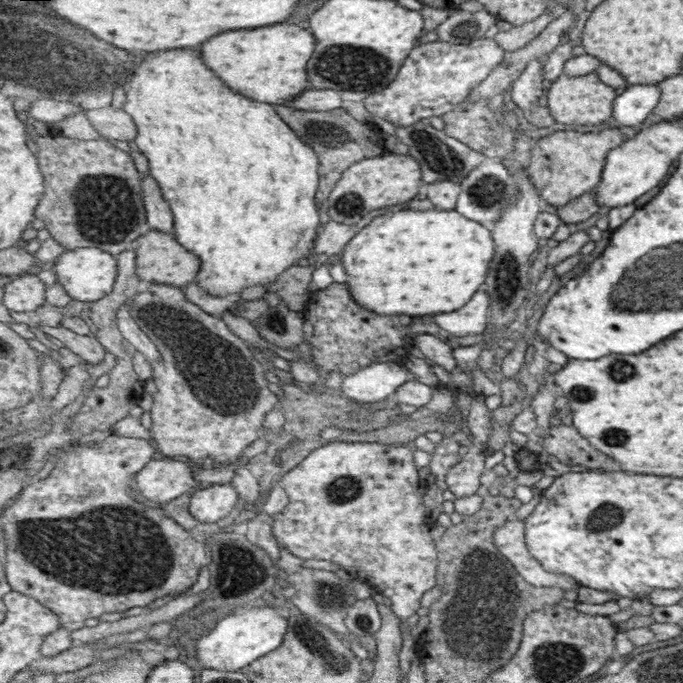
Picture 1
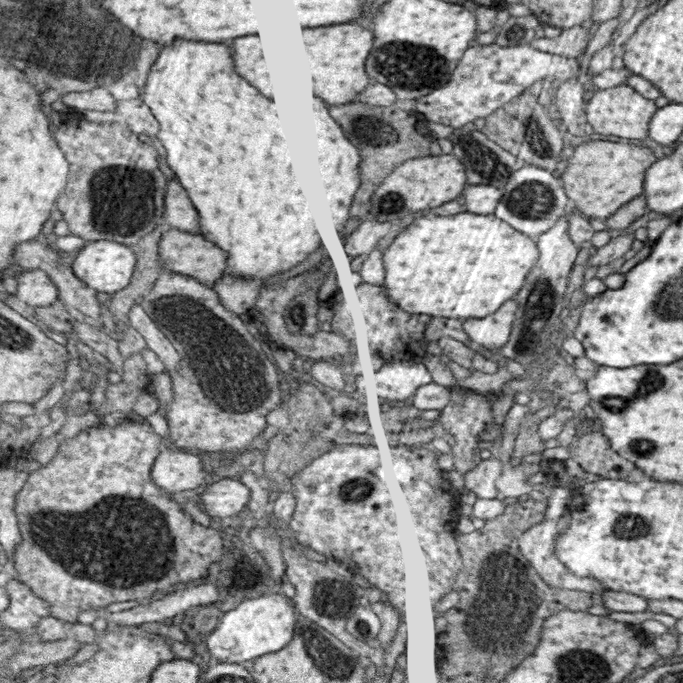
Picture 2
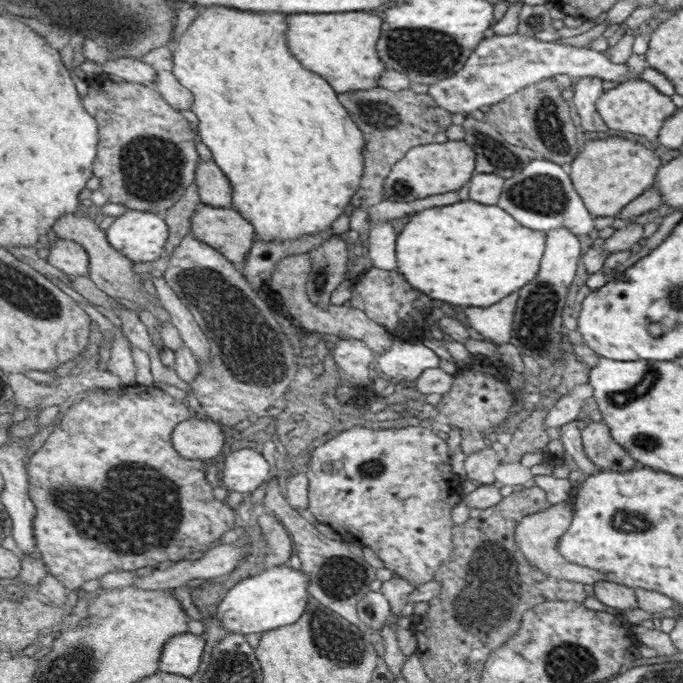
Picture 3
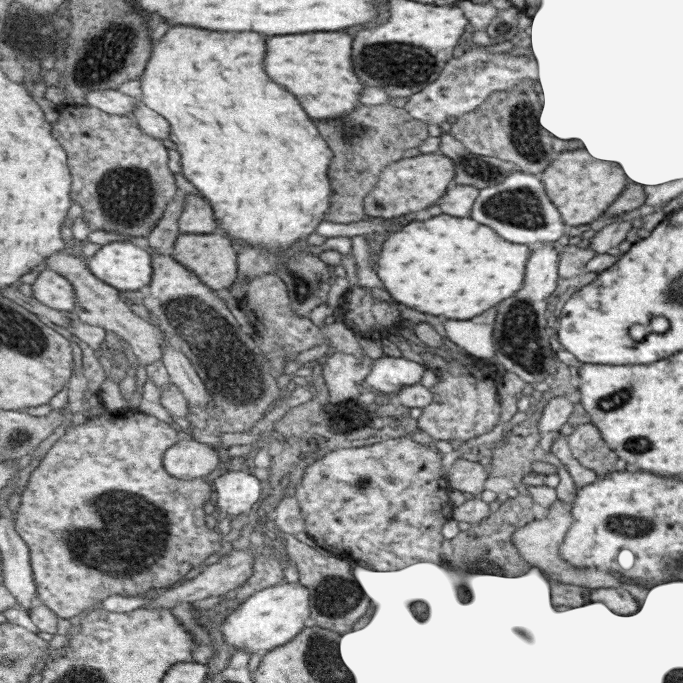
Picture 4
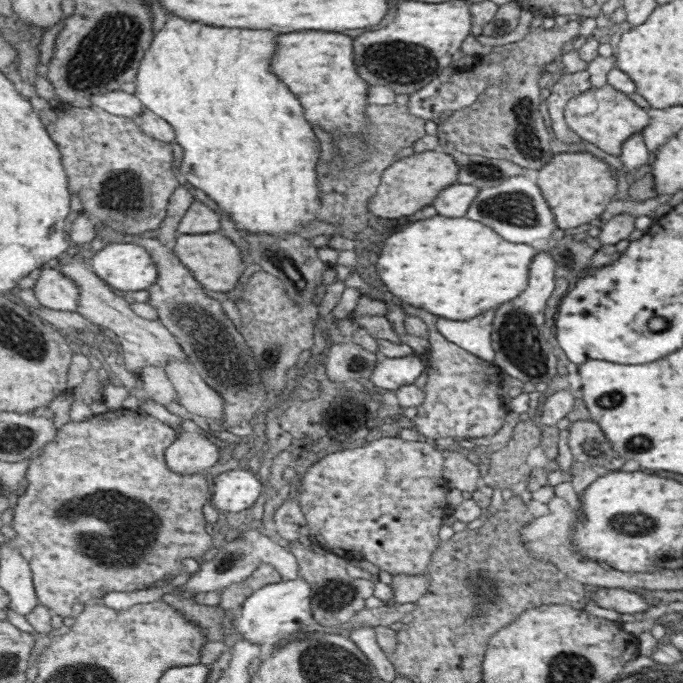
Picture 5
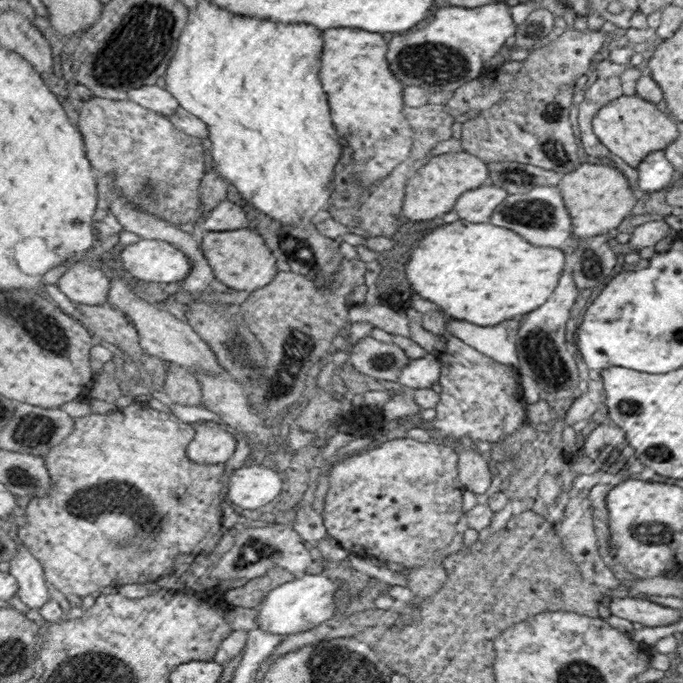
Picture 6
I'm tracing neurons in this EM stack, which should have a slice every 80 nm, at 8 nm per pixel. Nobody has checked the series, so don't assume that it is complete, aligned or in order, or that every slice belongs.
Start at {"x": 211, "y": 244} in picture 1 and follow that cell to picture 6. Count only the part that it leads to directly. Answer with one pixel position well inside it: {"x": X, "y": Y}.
{"x": 257, "y": 85}

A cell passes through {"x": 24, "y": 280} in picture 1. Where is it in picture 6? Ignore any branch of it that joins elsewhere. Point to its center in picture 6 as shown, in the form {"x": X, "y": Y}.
{"x": 87, "y": 284}

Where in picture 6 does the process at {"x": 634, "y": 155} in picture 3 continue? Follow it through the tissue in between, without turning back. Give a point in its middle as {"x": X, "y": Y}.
{"x": 598, "y": 198}

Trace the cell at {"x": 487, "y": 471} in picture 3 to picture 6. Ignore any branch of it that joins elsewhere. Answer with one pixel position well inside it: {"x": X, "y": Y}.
{"x": 475, "y": 471}

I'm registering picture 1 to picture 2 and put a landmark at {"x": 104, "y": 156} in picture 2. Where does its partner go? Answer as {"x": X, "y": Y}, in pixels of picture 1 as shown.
{"x": 80, "y": 164}

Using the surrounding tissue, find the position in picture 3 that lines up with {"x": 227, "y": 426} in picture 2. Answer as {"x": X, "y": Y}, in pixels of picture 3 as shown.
{"x": 249, "y": 400}

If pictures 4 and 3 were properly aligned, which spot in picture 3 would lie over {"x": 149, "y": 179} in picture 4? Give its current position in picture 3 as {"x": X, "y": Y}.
{"x": 172, "y": 152}

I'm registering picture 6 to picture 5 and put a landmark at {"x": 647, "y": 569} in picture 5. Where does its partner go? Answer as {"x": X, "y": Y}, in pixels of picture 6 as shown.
{"x": 663, "y": 580}

